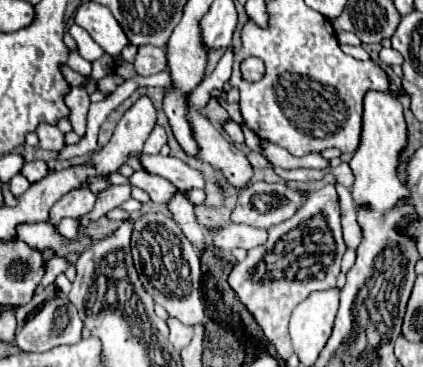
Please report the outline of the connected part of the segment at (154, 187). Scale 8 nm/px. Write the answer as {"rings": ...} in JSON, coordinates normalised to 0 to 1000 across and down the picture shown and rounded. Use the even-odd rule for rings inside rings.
{"rings":[[[338,460],[319,466],[305,482],[305,499],[310,499],[310,510],[329,510],[343,526],[352,526],[352,537],[366,553],[390,553],[395,537],[404,537],[404,526],[414,526],[414,510],[400,493],[385,493],[385,482],[366,482]]]}

